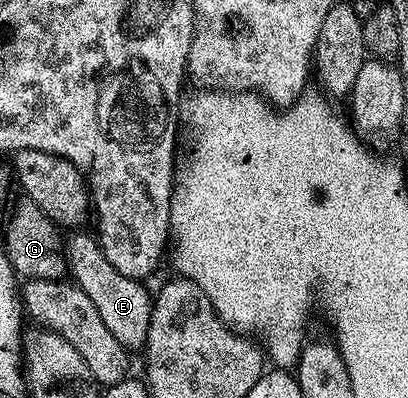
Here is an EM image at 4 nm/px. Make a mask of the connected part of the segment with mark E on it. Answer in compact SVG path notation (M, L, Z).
M82 229L75 230L64 239L69 278L75 287L79 287L85 293L88 301L96 305L100 321L108 325L108 333L112 333L112 337L116 337L116 341L120 341L120 345L125 347L127 352L141 352L146 346L150 328L151 292L146 292L139 280L121 275L108 261L108 257L104 257L97 238L93 234L85 235L84 232Z

